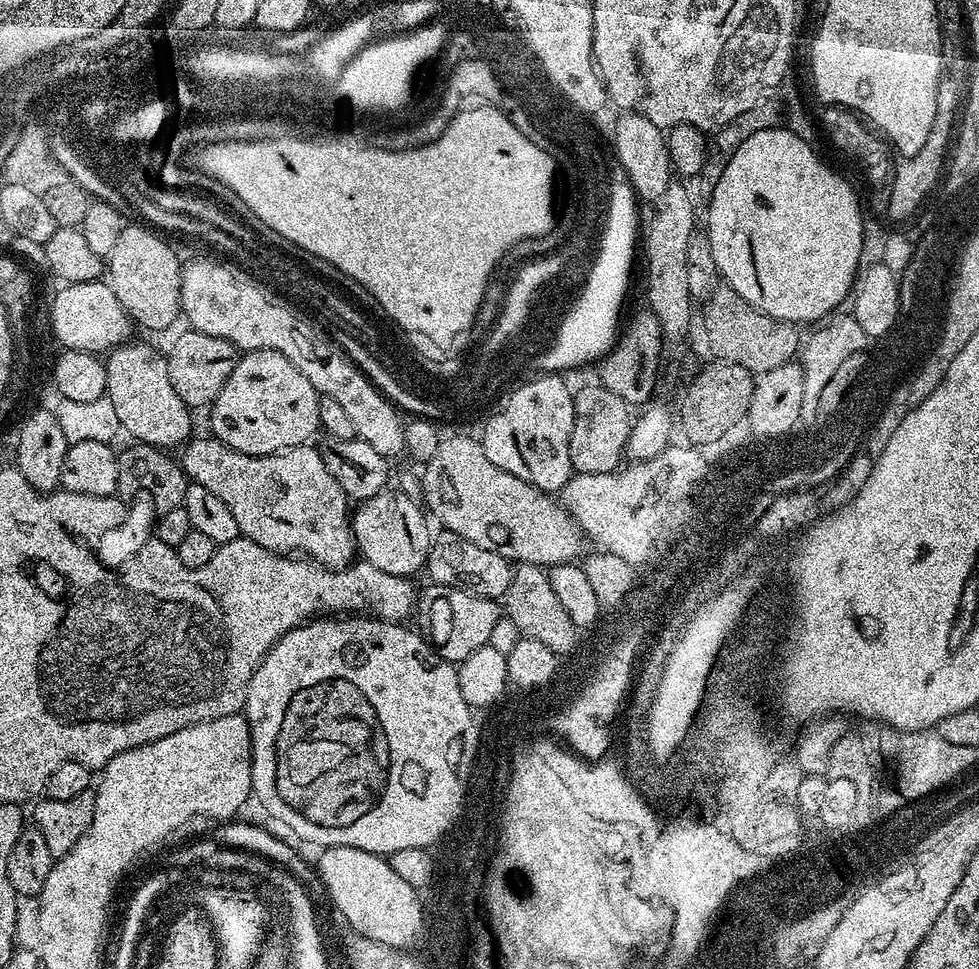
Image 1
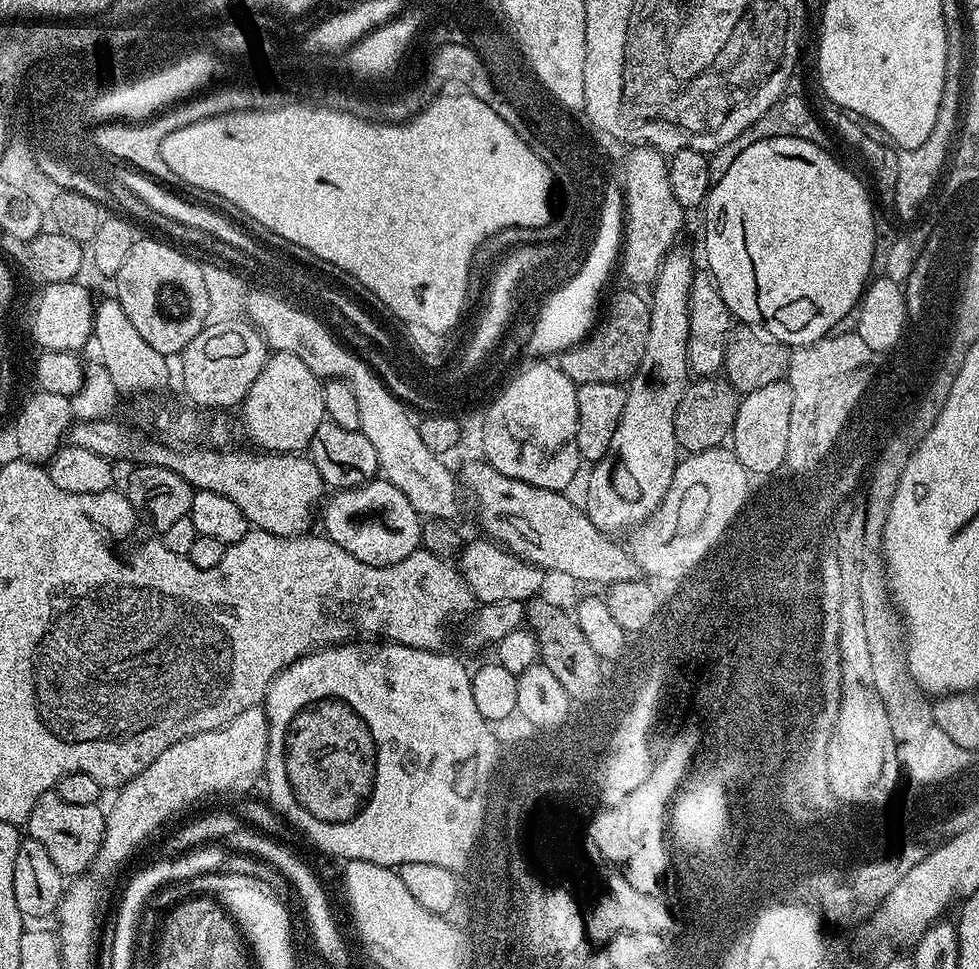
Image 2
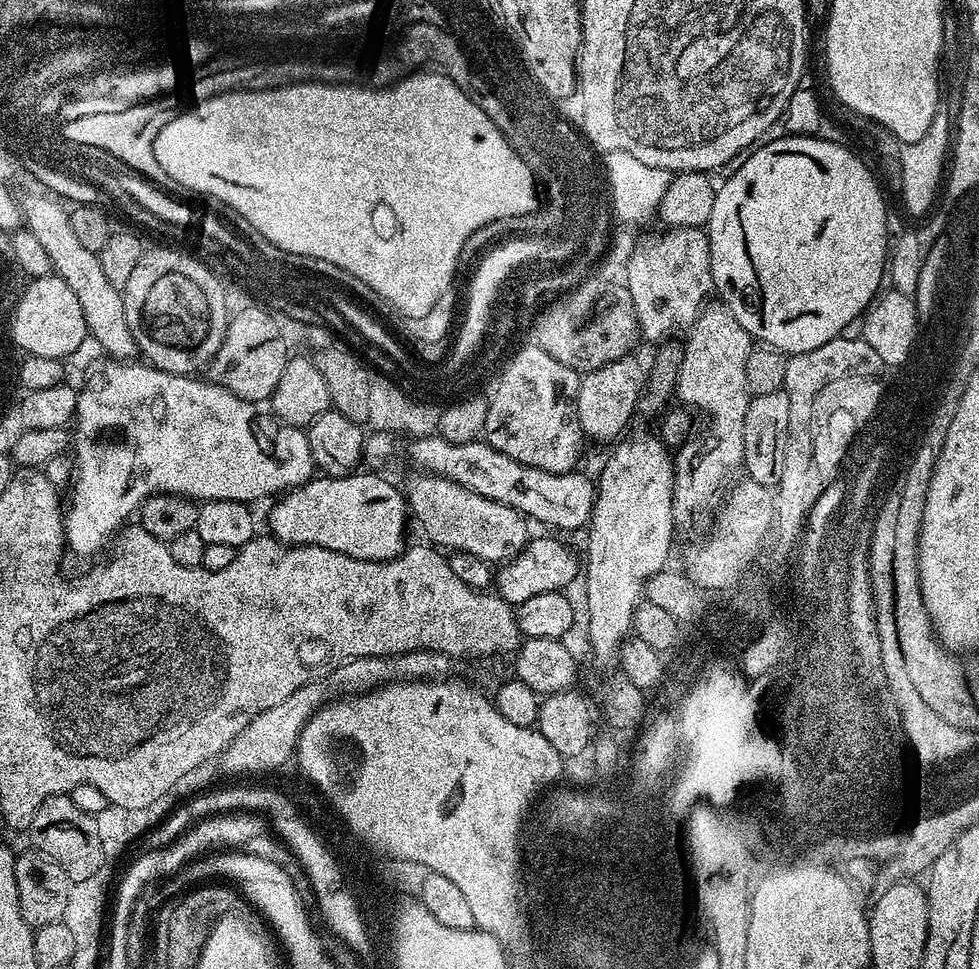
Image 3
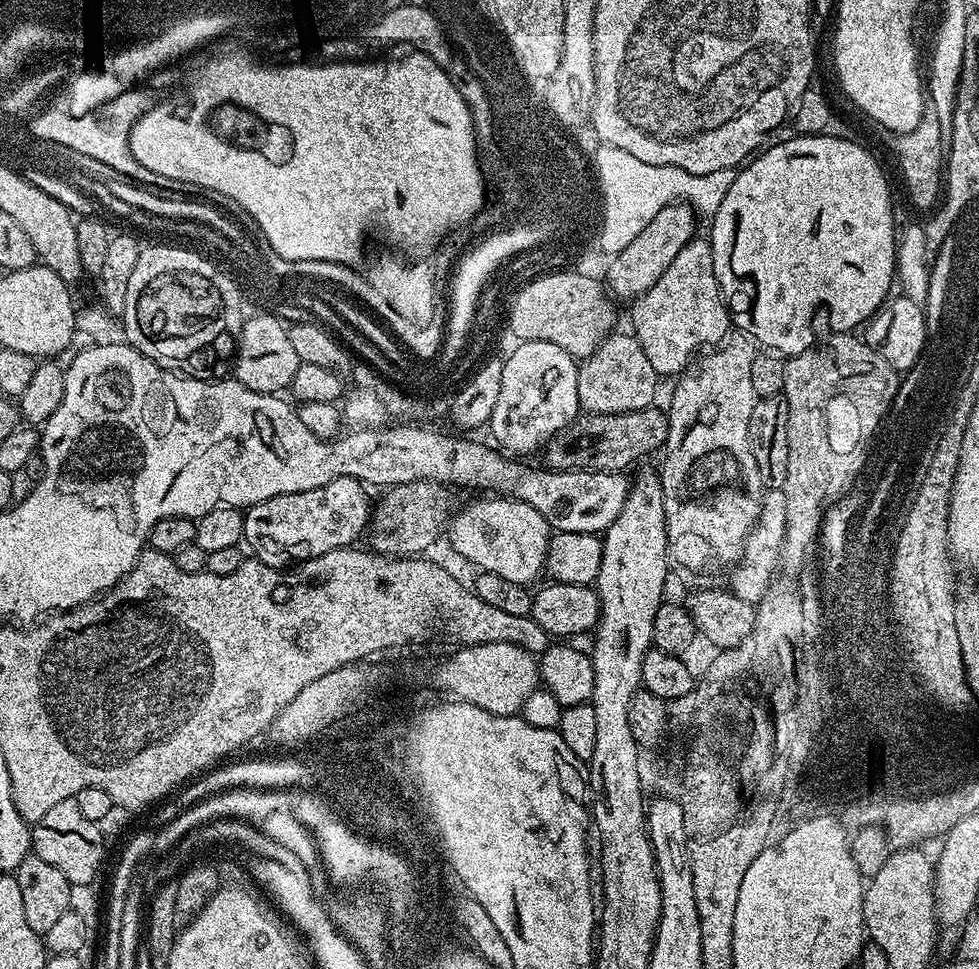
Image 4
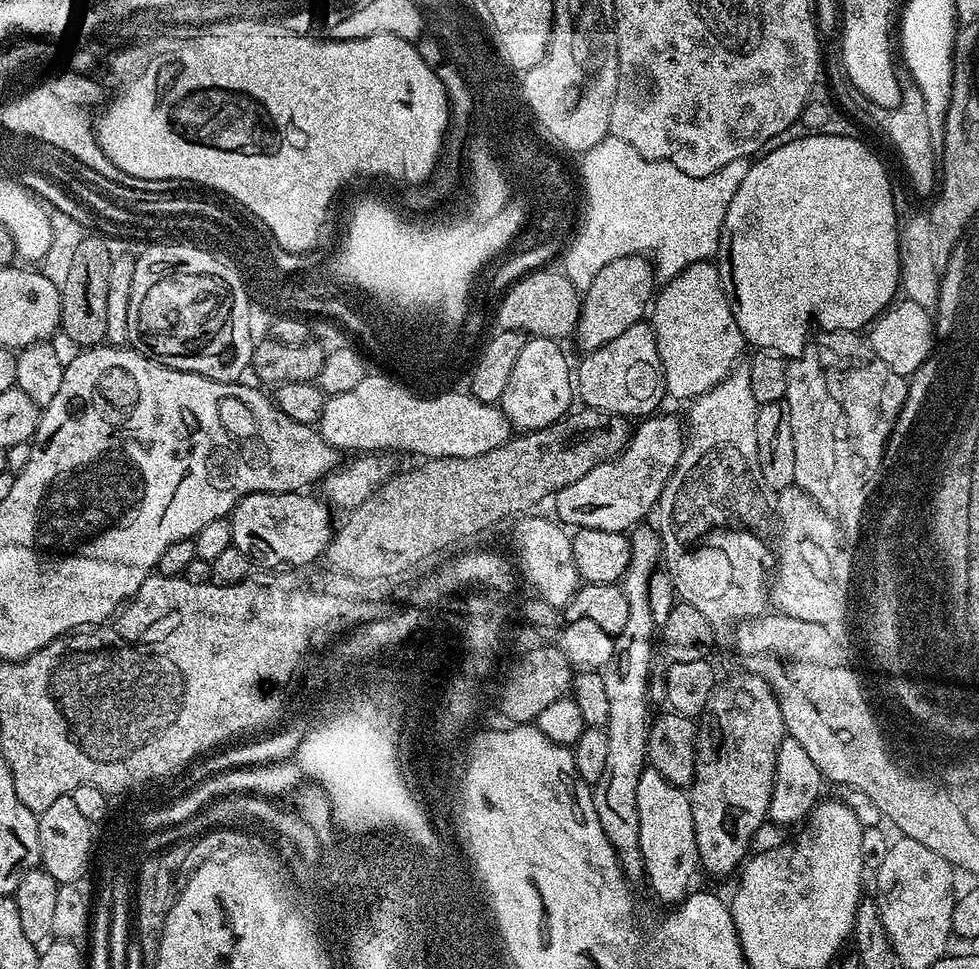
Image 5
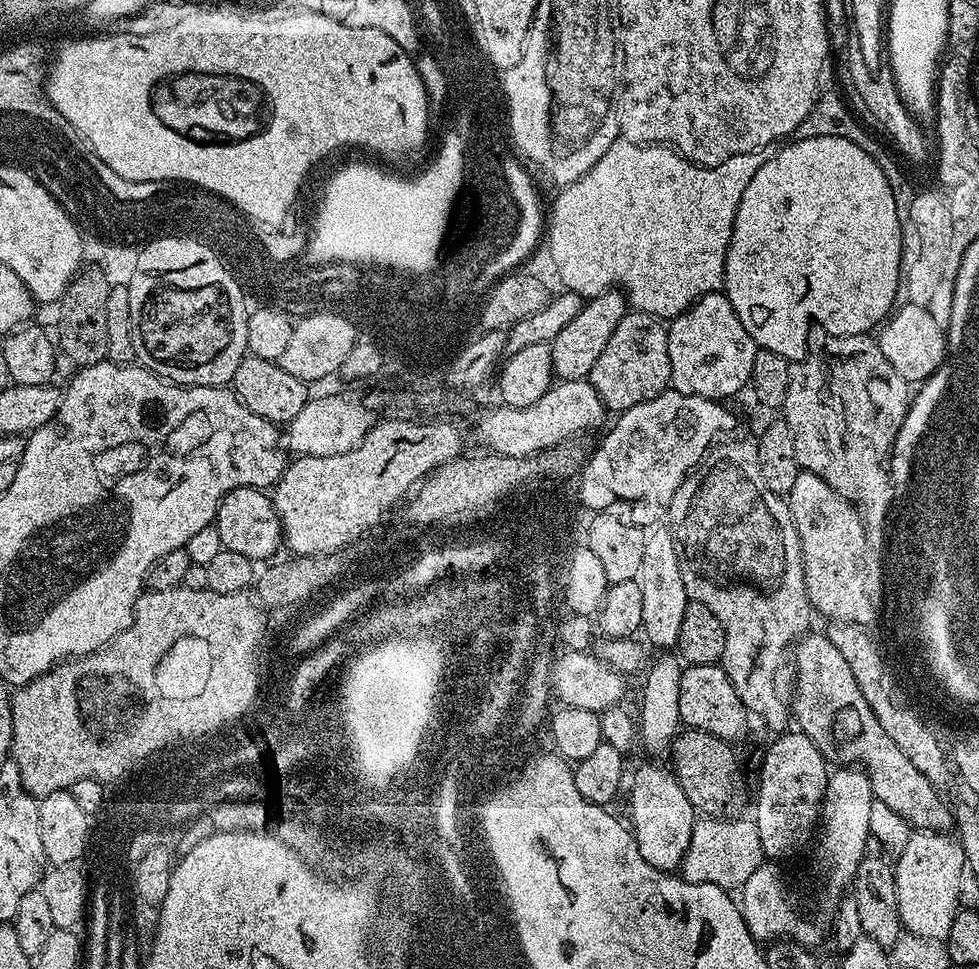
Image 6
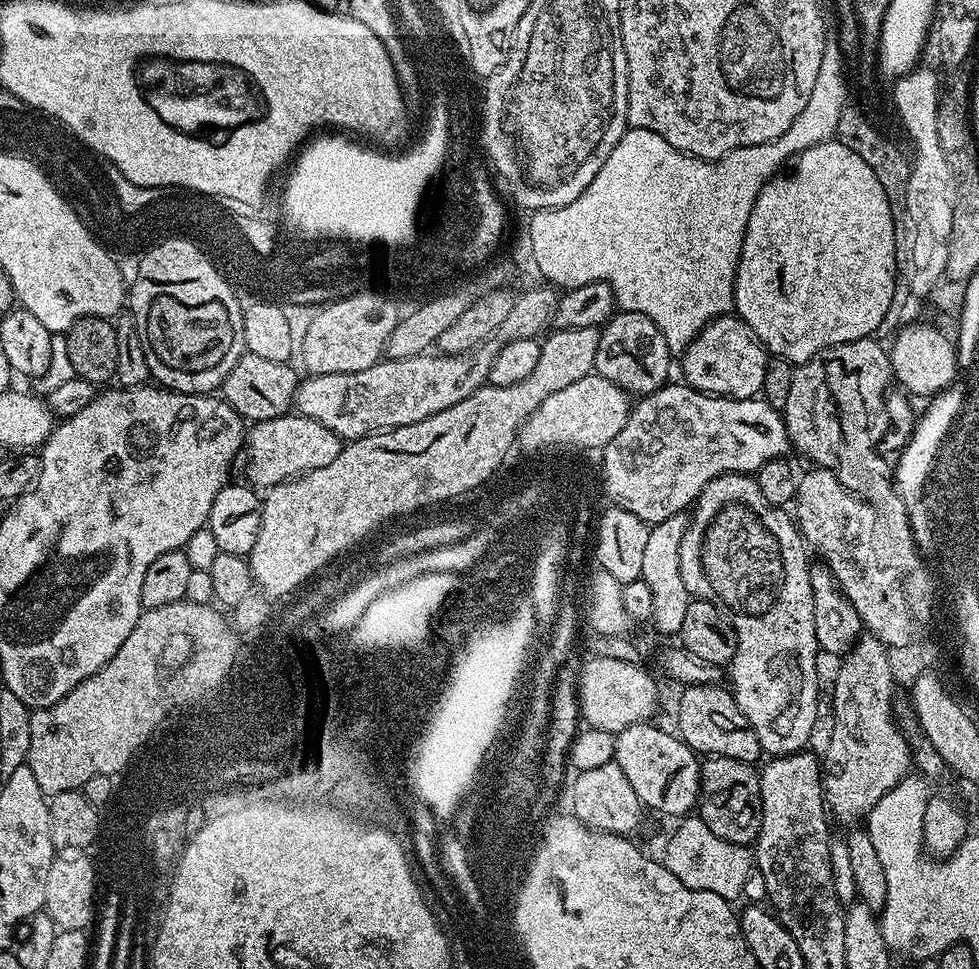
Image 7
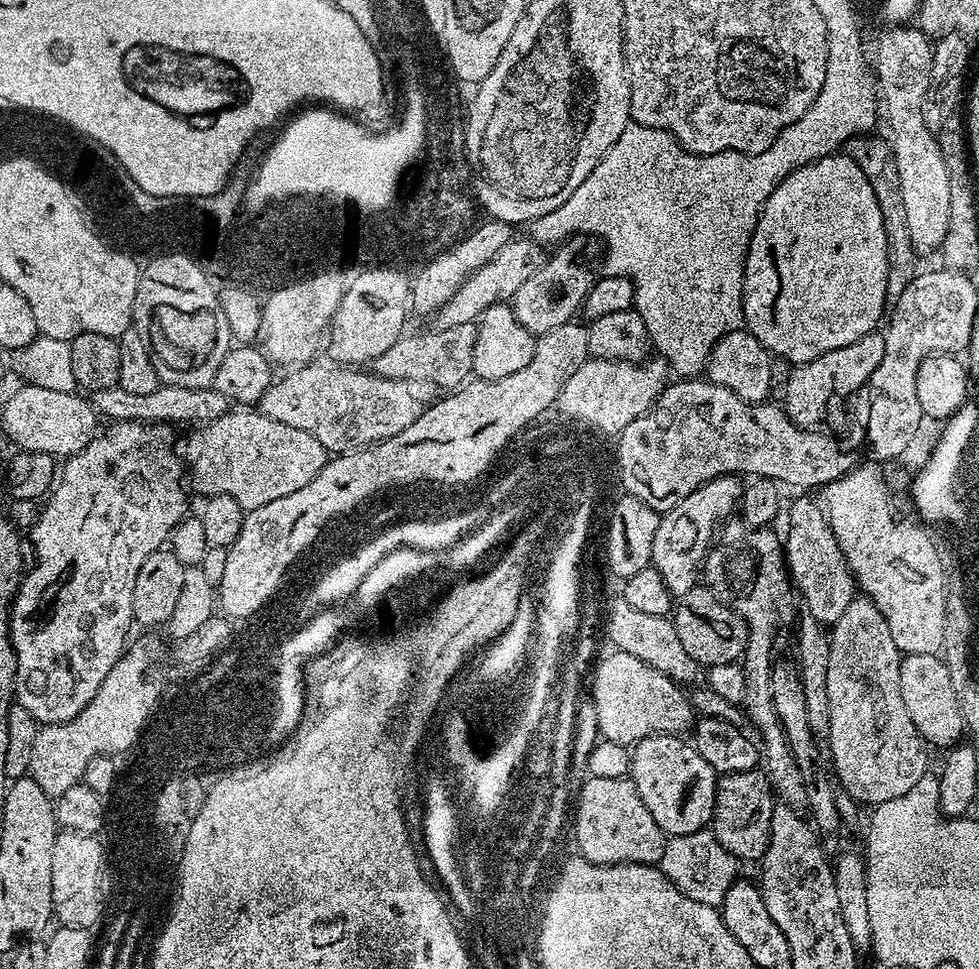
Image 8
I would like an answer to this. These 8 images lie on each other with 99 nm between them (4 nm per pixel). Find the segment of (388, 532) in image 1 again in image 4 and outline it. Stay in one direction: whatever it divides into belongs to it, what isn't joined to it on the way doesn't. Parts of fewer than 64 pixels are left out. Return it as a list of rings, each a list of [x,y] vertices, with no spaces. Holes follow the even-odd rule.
[[[338,478],[326,486],[318,486],[318,490],[302,490],[298,494],[278,494],[278,498],[266,498],[266,502],[258,502],[244,512],[245,545],[252,547],[251,555],[266,566],[280,570],[283,564],[291,560],[303,562],[317,560],[322,554],[339,548],[350,548],[357,543],[360,535],[365,535],[370,523],[370,502],[365,485],[354,478]]]

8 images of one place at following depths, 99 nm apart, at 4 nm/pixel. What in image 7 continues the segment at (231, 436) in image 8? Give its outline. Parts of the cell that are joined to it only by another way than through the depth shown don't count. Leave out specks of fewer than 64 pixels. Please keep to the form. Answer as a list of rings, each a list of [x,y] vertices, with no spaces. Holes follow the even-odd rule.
[[[289,414],[269,420],[257,420],[246,432],[247,483],[257,489],[267,490],[281,484],[283,480],[295,480],[305,472],[318,470],[318,466],[334,462],[341,447],[340,436],[312,417]]]

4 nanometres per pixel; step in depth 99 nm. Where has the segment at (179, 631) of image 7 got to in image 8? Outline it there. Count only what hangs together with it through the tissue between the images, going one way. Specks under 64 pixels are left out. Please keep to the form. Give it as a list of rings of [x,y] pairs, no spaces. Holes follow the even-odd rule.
[[[129,647],[119,662],[106,674],[106,682],[90,698],[90,702],[70,722],[45,724],[34,740],[34,751],[30,758],[30,775],[46,794],[53,798],[66,794],[70,786],[81,783],[90,758],[105,756],[107,752],[126,748],[136,737],[137,729],[144,723],[152,696],[156,696],[155,684],[145,673],[144,648]]]

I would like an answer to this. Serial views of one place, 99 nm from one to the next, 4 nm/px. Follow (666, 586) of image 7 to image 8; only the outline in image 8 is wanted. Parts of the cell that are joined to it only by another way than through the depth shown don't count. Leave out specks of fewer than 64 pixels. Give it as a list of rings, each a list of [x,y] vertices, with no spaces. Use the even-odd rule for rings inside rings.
[[[721,475],[704,483],[661,517],[658,531],[654,534],[651,567],[662,575],[668,592],[674,598],[688,593],[697,585],[704,557],[714,542],[712,538],[718,522],[726,519],[735,506],[737,509],[739,501],[743,499],[743,485],[737,475]]]

